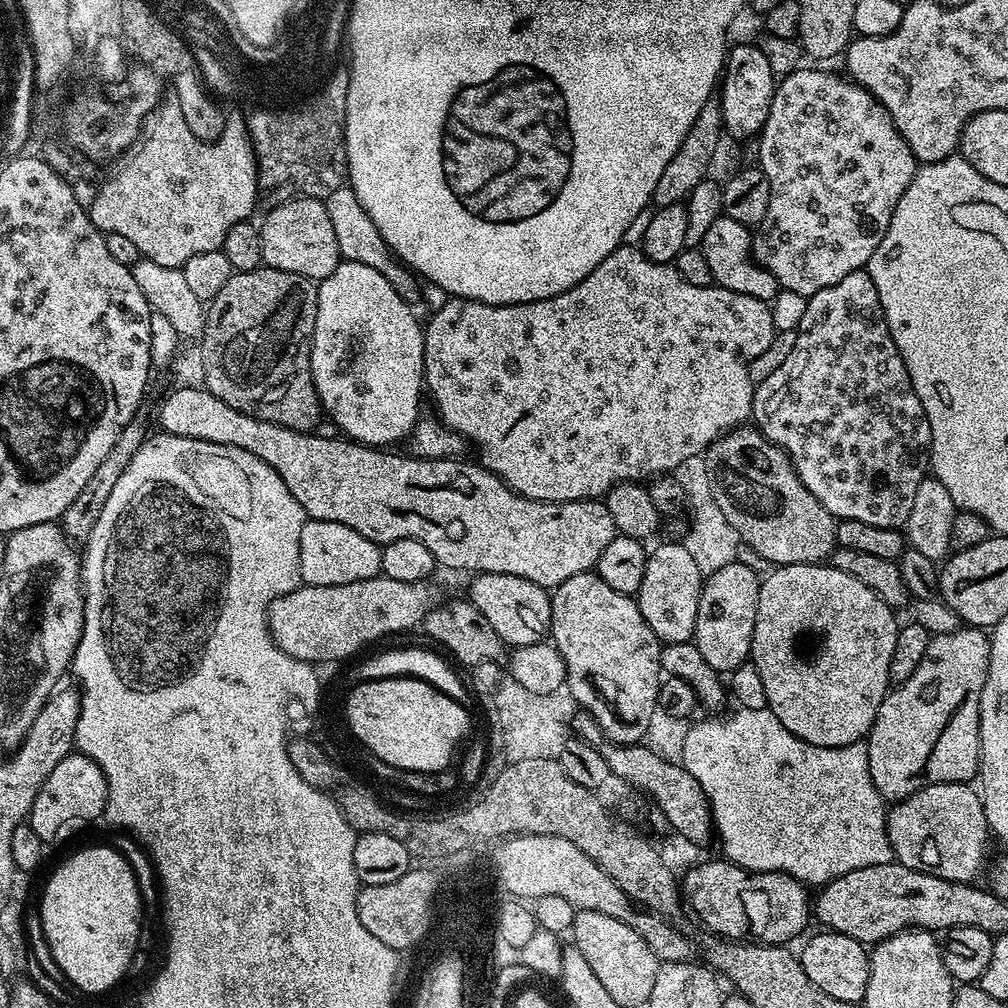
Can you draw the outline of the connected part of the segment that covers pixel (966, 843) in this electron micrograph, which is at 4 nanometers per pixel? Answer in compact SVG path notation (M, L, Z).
M971 783L931 784L910 794L905 800L897 800L887 809L888 841L893 857L899 863L919 872L934 874L938 878L953 880L959 884L975 881L976 871L984 860L984 847L990 841L986 814L982 810L980 793Z

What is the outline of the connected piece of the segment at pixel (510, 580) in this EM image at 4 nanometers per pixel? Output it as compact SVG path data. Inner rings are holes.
M481 572L471 577L472 585L466 593L467 599L494 626L494 634L512 648L539 644L552 627L552 598L549 589L538 586L526 578L514 574Z

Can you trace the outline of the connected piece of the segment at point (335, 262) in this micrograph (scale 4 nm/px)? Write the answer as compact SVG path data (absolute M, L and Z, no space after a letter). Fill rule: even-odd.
M298 196L284 204L269 207L266 212L264 221L259 221L258 227L262 238L262 258L267 267L302 274L313 282L334 274L336 267L342 263L342 257L323 199Z

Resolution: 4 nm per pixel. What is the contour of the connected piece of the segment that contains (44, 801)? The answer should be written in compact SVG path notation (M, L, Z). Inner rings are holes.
M73 754L62 758L62 762L58 762L58 766L50 770L50 778L46 778L38 798L34 798L30 817L34 834L38 834L38 838L45 842L52 842L59 834L60 827L71 820L101 819L107 801L108 783L100 767L89 756Z

